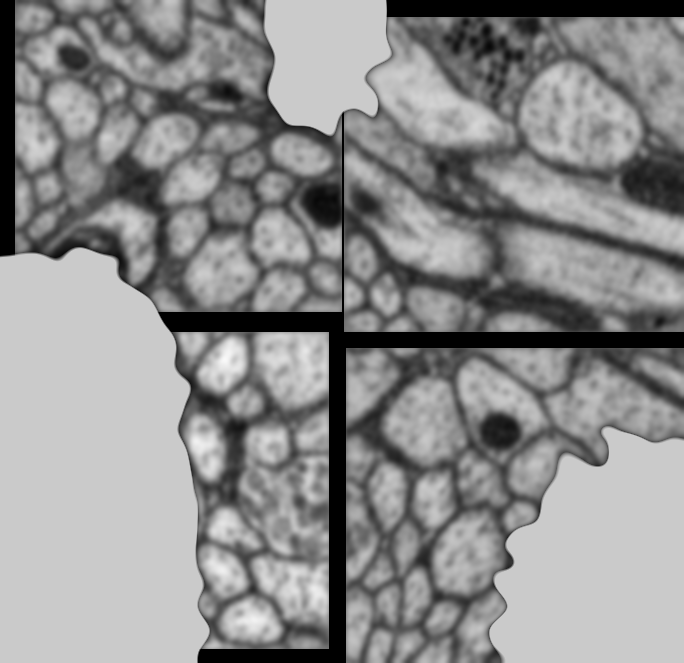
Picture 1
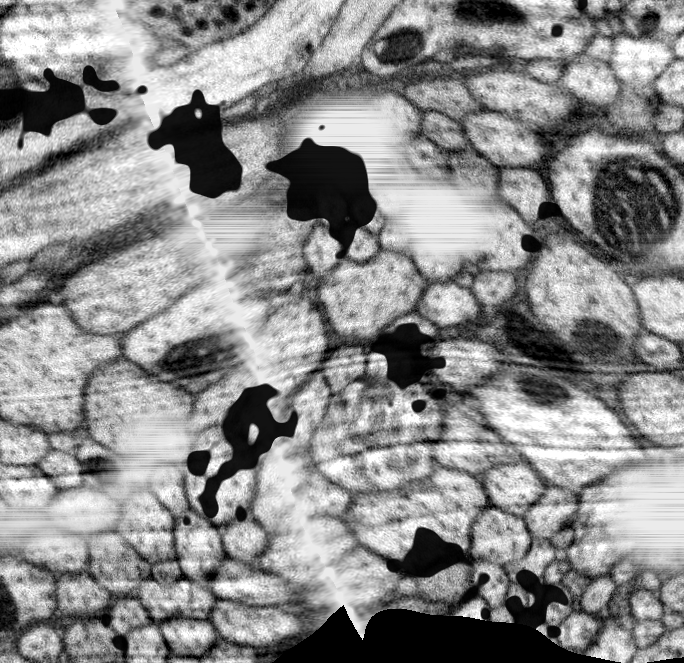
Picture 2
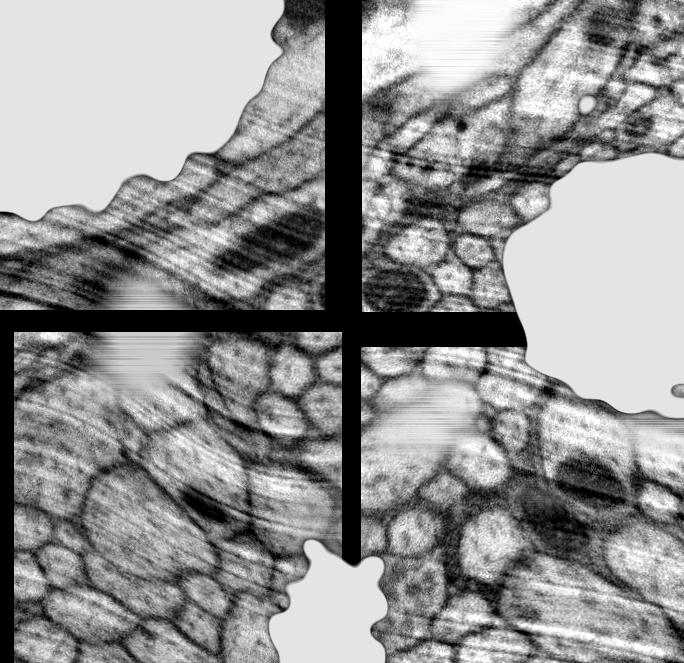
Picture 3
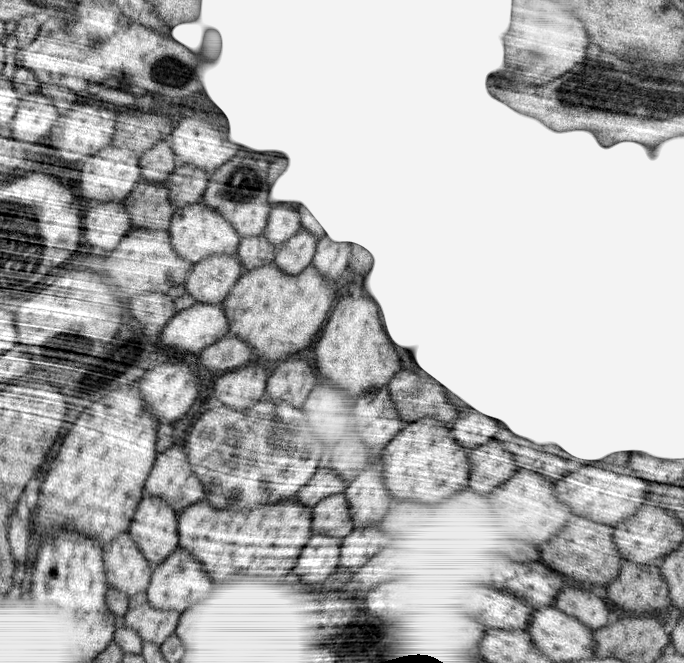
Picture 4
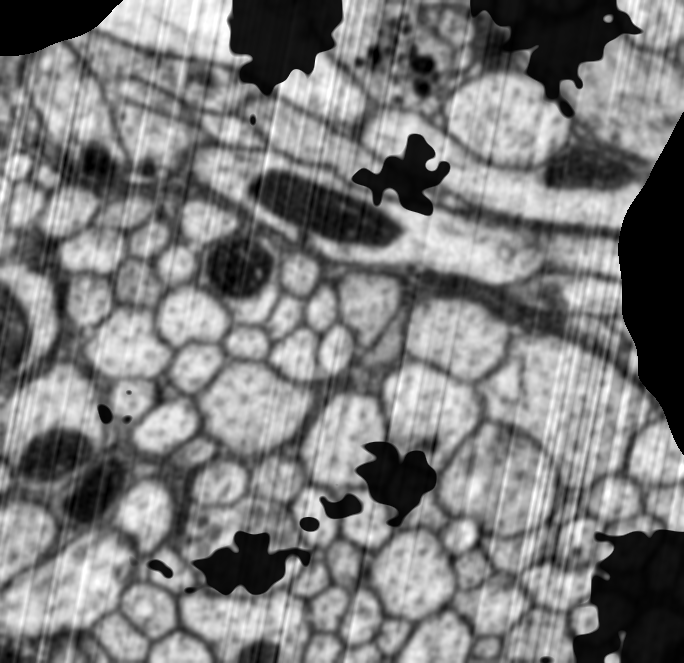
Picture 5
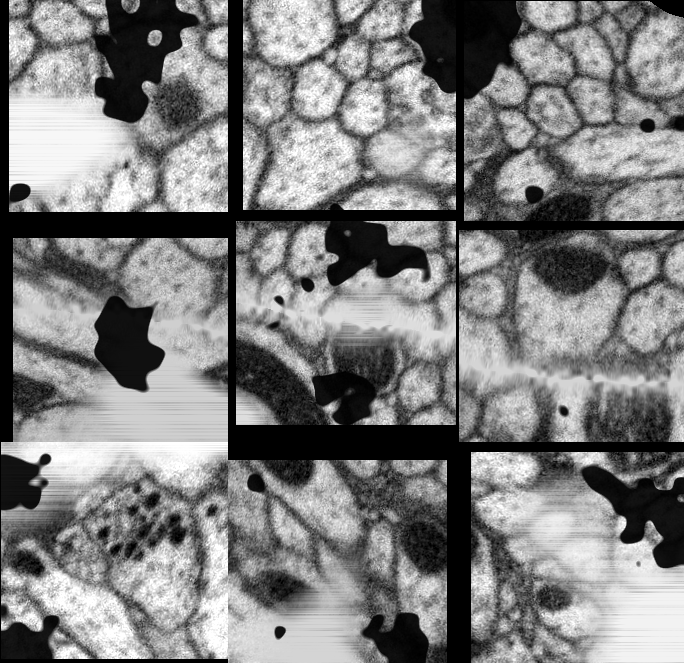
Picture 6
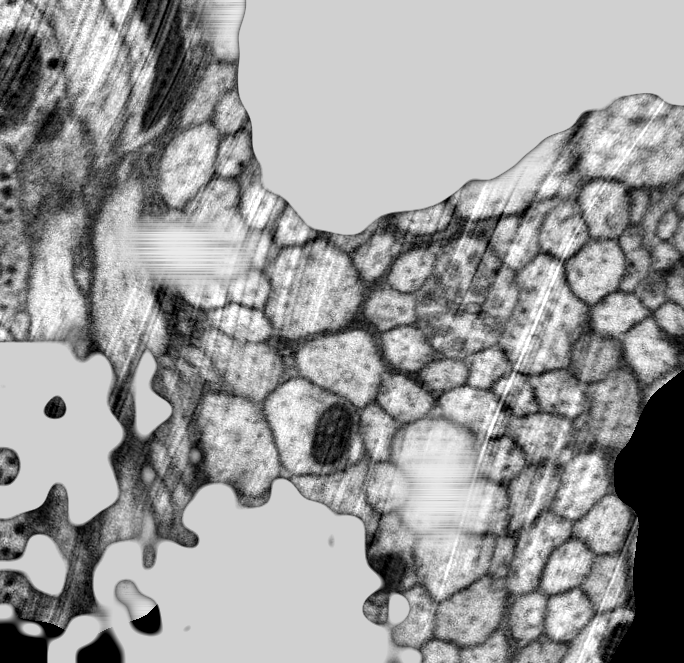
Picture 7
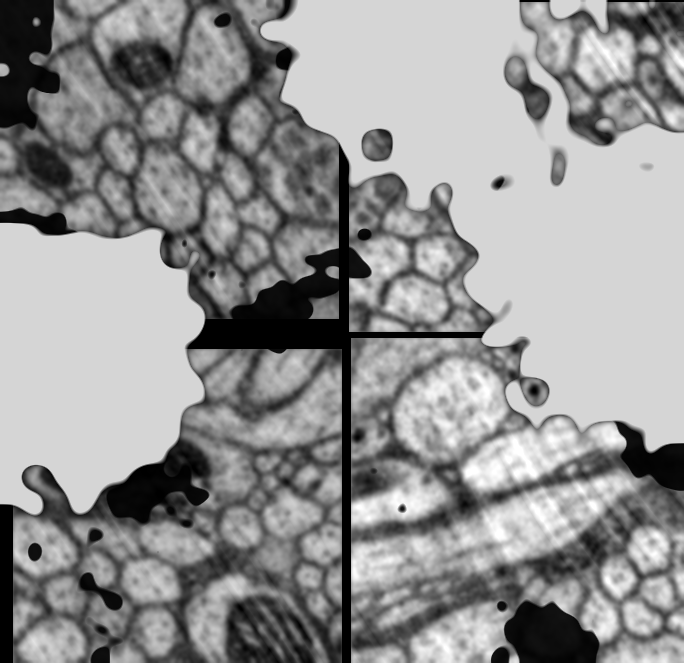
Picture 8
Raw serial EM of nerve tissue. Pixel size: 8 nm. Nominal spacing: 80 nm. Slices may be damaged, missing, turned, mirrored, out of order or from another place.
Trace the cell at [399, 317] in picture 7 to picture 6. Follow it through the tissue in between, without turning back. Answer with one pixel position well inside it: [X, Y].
[393, 154]

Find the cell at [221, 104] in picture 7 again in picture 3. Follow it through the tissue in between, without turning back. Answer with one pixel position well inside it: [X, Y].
[474, 252]

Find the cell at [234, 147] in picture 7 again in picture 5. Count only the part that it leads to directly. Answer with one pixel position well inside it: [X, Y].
[176, 266]

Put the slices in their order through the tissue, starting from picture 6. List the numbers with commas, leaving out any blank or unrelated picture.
6, 5, 3, 1, 4, 2, 8, 7

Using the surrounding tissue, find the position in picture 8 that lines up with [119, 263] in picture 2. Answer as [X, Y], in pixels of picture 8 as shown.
[465, 620]

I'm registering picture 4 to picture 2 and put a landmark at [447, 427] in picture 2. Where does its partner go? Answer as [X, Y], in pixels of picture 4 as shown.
[187, 456]

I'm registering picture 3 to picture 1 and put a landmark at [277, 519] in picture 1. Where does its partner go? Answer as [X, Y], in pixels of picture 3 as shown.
[408, 606]

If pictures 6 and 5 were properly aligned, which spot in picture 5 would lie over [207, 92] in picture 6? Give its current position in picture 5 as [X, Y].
[455, 487]

